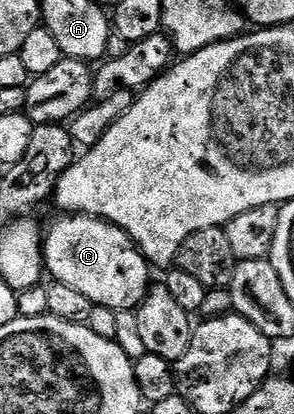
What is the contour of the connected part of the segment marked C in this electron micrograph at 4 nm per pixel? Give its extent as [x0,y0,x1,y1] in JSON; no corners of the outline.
[44,213,152,313]

